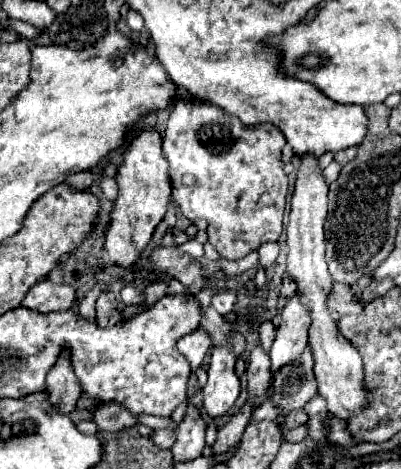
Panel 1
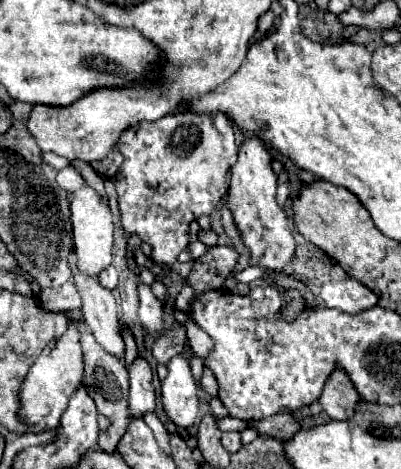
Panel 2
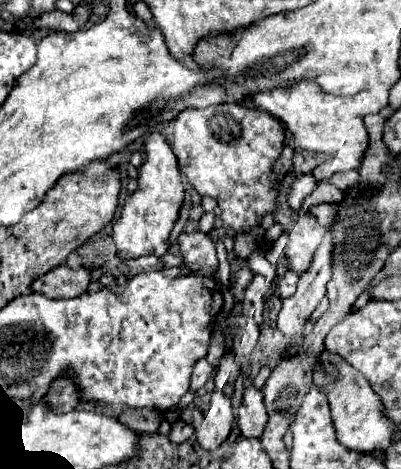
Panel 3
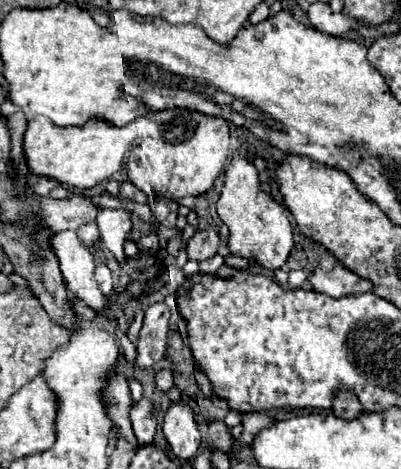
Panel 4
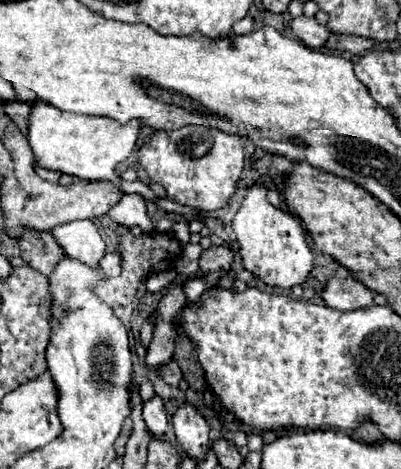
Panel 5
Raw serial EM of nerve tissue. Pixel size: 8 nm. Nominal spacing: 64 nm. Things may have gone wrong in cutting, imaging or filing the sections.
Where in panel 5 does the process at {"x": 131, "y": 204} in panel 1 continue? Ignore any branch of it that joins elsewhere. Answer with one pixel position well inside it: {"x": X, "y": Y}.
{"x": 273, "y": 246}

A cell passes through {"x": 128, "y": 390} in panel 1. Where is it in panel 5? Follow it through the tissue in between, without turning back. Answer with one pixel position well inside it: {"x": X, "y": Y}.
{"x": 276, "y": 364}

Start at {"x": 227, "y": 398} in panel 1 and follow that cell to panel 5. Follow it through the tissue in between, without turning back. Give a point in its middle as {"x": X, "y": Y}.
{"x": 191, "y": 428}

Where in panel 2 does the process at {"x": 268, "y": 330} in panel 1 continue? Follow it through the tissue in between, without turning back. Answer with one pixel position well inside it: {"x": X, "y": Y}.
{"x": 132, "y": 354}

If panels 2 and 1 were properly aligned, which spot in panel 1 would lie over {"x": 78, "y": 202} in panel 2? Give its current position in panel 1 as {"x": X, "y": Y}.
{"x": 322, "y": 202}

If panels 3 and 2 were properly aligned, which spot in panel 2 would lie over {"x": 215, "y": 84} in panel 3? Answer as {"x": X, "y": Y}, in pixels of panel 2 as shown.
{"x": 192, "y": 97}

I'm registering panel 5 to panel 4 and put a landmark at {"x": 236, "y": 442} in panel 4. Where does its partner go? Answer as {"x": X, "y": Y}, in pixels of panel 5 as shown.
{"x": 253, "y": 457}

